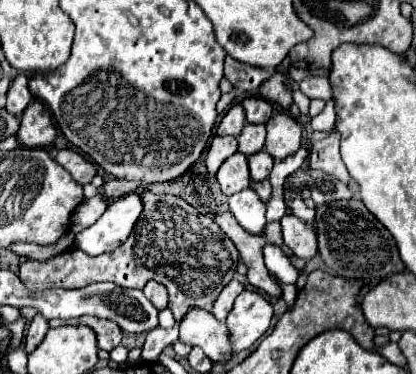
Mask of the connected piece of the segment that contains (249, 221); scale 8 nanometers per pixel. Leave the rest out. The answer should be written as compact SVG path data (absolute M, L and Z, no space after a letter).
M246 188L234 196L228 198L230 212L240 222L240 226L250 234L260 234L266 226L266 204L258 198L258 194L252 188Z

